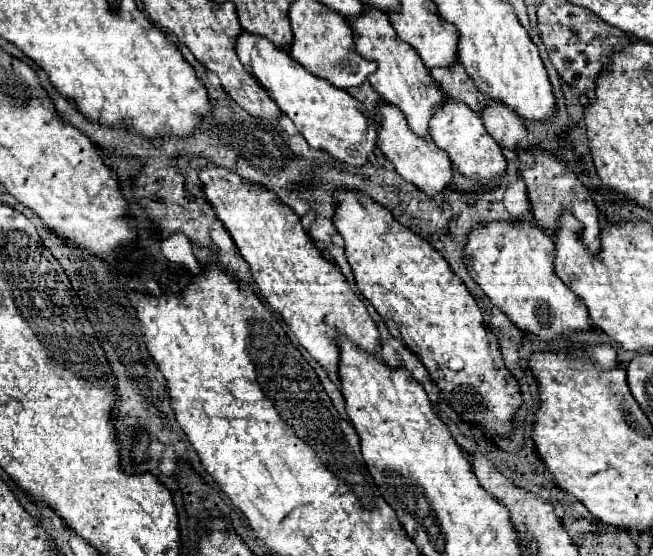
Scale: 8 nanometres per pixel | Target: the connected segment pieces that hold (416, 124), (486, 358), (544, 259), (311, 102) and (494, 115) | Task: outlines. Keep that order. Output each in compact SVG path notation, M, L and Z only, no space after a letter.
M364 5L362 15L350 19L350 27L356 41L356 51L366 59L378 63L378 69L372 75L368 75L368 81L372 83L372 87L380 93L380 97L386 103L398 107L406 115L408 125L416 135L420 137L428 135L428 121L430 121L432 109L442 103L444 95L436 87L436 81L432 79L430 69L422 63L420 55L396 35L388 15L382 9Z
M340 189L336 195L336 213L334 227L344 239L346 259L354 271L356 285L360 293L374 305L382 319L386 319L388 331L398 339L398 333L406 347L420 357L426 365L432 381L444 393L448 401L452 401L452 409L470 425L482 427L486 431L498 431L508 435L512 429L512 417L522 403L520 385L510 375L500 355L496 335L482 323L482 313L468 293L466 285L452 273L446 259L422 237L412 233L408 227L400 225L392 213L360 191L344 191Z
M526 221L486 223L470 231L462 255L464 263L468 257L470 277L520 331L556 339L590 329L586 305L554 273L554 241L540 227Z
M242 31L236 41L236 55L242 65L258 79L258 83L268 91L270 99L276 101L280 111L288 115L310 147L328 151L334 159L360 167L368 161L368 155L376 147L376 121L366 115L364 105L356 101L348 91L334 87L326 79L320 79L306 71L298 61L294 61L288 51L276 47L266 37Z
M488 99L480 117L482 117L488 133L498 141L498 145L508 147L512 151L516 147L522 147L522 149L528 147L528 131L524 127L522 119L504 103Z

